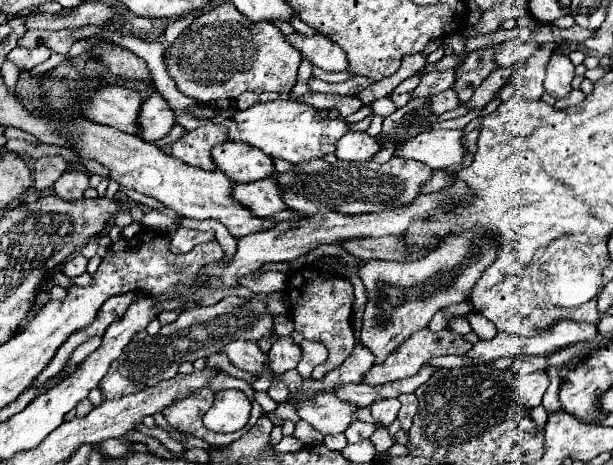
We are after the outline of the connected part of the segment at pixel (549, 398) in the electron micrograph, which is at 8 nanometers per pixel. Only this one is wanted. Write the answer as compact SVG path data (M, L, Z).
M565 365L558 366L558 367L552 367L549 370L547 370L547 374L549 376L550 380L550 386L547 388L545 394L542 398L542 404L545 407L547 413L552 413L555 411L562 410L561 404L559 402L559 382L560 380L557 380L559 378L558 372L562 367L565 367Z

